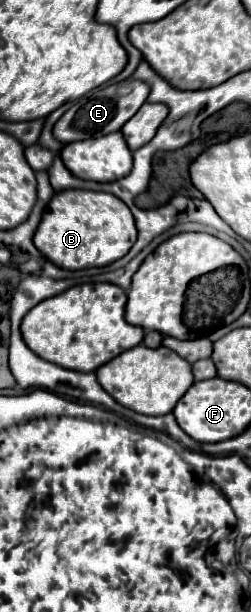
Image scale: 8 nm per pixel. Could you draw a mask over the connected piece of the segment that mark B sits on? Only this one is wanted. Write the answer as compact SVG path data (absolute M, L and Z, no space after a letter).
M69 189L55 193L49 201L33 243L53 265L77 271L87 267L105 267L121 259L133 247L135 239L135 219L121 199L101 191Z

